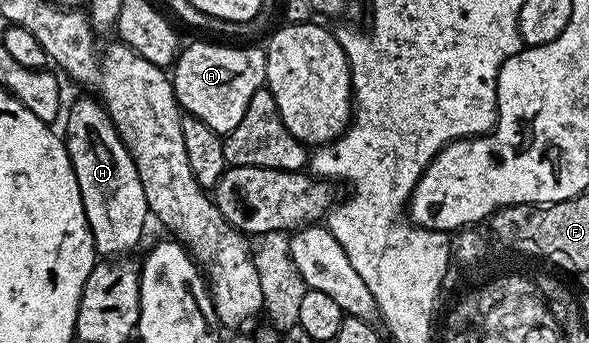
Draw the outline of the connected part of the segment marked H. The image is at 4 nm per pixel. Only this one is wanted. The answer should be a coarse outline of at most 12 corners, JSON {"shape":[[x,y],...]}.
{"shape":[[72,103],[65,144],[95,252],[130,254],[145,187],[107,110]]}

